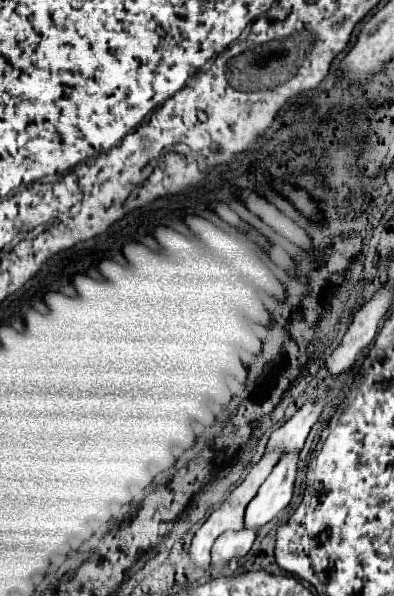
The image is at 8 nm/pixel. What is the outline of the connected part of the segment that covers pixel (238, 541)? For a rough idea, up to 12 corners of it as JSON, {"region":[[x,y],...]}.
{"region":[[255,530],[221,534],[213,564],[243,558],[255,542]]}

